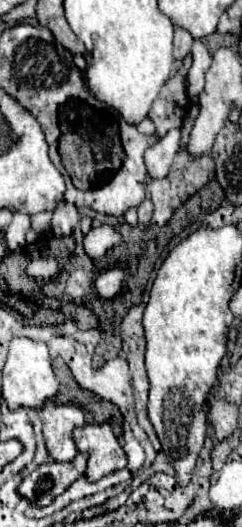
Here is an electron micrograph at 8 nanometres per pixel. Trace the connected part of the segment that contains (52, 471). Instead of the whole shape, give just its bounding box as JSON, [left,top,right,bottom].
[17,453,87,507]

